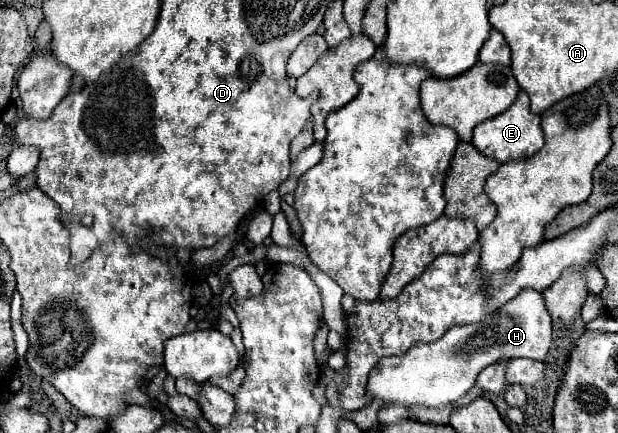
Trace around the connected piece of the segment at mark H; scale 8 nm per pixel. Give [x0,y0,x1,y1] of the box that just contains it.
[367,290,551,406]

